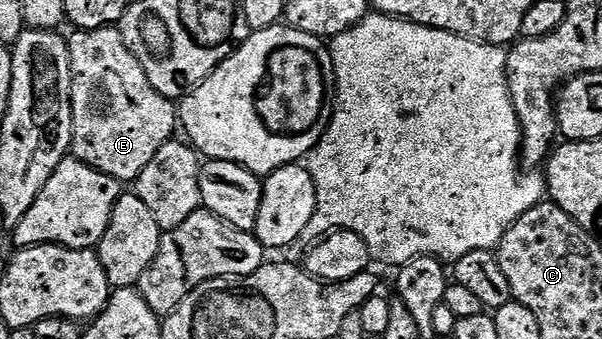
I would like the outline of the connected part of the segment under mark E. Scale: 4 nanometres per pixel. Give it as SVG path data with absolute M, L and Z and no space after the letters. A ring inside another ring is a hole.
M118 26L98 27L92 31L74 32L71 44L71 108L73 109L73 133L71 134L70 154L90 167L96 167L106 175L120 181L134 181L139 174L157 157L157 149L165 145L177 131L177 107L166 99L149 81L141 61L131 51L123 39Z

